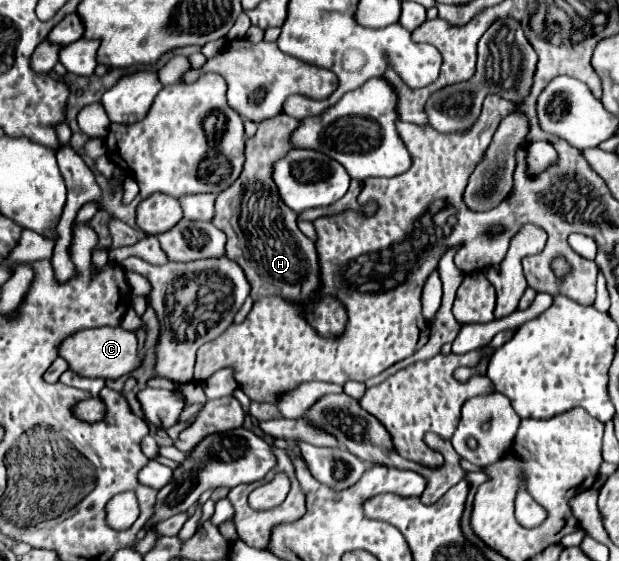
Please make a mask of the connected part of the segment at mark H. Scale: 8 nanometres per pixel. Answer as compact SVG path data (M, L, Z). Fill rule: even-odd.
M280 114L276 120L258 124L256 136L246 140L246 164L240 178L216 198L216 220L212 224L228 236L226 256L234 262L238 260L238 266L244 270L252 286L252 300L258 300L266 294L278 294L292 302L306 304L312 328L316 328L320 336L338 336L344 330L344 306L336 298L314 300L318 298L320 288L318 254L314 242L298 230L298 214L282 202L272 180L274 164L282 160L288 150L292 150L290 134L298 126L300 120L288 114Z

